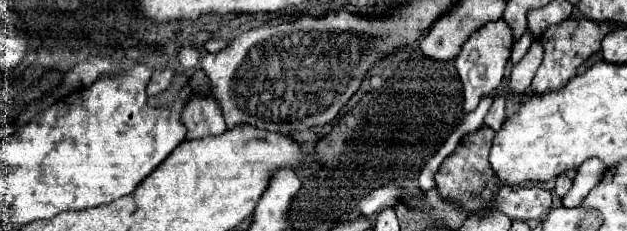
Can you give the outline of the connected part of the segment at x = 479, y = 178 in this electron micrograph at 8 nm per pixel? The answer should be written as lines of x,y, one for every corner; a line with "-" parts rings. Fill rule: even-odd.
480,126
478,130
466,134
460,144
456,146
456,150
440,164
438,172
436,172
436,190
440,194
442,200
454,204
458,210
466,212
466,214
488,214
494,210
494,196
500,188
504,188
502,180
492,172
490,162
488,162
488,154
490,154
490,142
494,138
494,130
490,126

